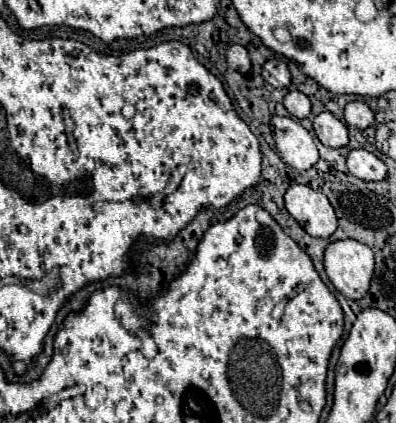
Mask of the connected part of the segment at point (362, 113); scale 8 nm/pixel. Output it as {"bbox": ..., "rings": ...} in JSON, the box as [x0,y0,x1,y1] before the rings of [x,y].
{"bbox":[345,101,375,129],"rings":[[[351,101],[345,105],[345,121],[349,127],[367,129],[369,125],[373,125],[375,117],[365,101]]]}

